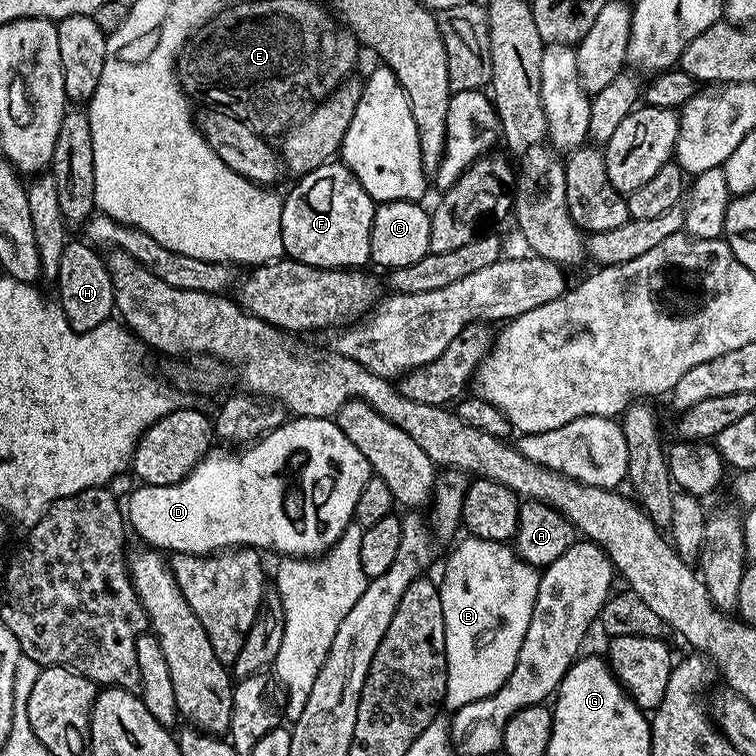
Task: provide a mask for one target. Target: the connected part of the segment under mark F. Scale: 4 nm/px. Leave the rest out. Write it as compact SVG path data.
M329 162L310 170L295 181L296 185L283 197L282 246L284 256L315 268L363 269L371 261L370 226L374 222L377 201L366 194L358 178L343 162Z

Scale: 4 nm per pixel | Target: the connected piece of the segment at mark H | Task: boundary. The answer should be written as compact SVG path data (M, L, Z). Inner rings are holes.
M83 239L74 240L65 243L62 250L62 262L58 266L54 287L60 291L58 303L73 330L89 332L94 330L94 326L102 326L102 322L113 319L116 306L114 286L105 257Z

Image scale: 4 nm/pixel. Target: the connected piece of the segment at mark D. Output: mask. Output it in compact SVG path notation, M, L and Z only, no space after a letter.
M305 416L292 418L272 432L265 432L259 440L249 443L239 450L232 450L236 452L227 452L224 448L218 448L209 450L200 459L198 466L194 466L192 473L182 482L171 484L170 486L146 484L133 487L126 500L126 520L130 525L131 531L133 528L144 539L141 541L145 545L157 550L163 550L168 554L185 552L195 556L206 556L221 550L235 550L237 548L265 550L264 548L269 548L272 552L281 552L279 555L284 558L315 558L327 552L329 548L333 548L346 530L346 526L353 523L358 494L362 494L362 486L366 486L366 482L374 474L370 462L366 462L362 450L358 450L358 446L354 446L354 442L350 442L350 438L346 438L346 434L342 434L342 430L336 424L335 419L332 418L322 420L311 420Z

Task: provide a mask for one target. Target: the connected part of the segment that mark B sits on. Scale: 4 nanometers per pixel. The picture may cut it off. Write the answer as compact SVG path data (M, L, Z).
M469 535L448 556L444 564L444 581L439 581L440 597L442 598L442 618L446 626L446 658L448 659L448 685L444 695L443 707L455 710L466 706L470 702L478 702L490 694L494 694L510 678L514 666L518 662L518 650L522 650L522 638L526 638L526 630L530 626L530 614L534 610L534 598L538 594L540 585L540 572L531 568L507 543L498 540L483 540L474 535Z

